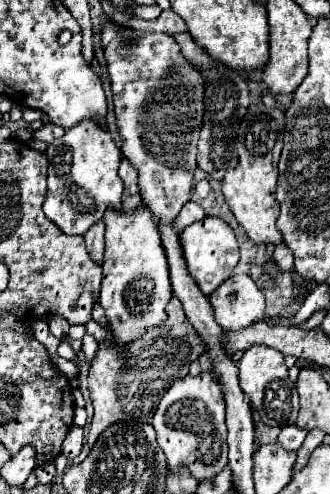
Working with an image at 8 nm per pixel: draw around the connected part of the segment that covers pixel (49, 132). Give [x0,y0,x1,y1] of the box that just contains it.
[34,124,64,142]

